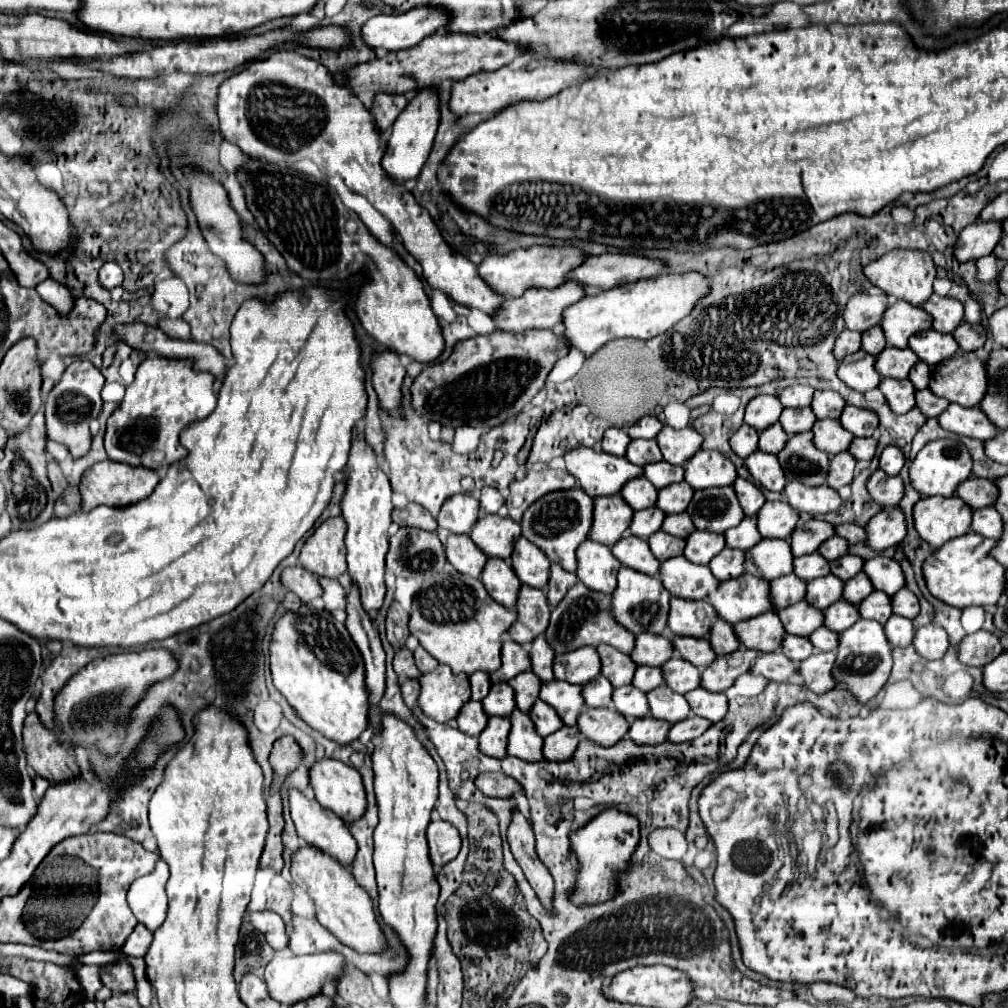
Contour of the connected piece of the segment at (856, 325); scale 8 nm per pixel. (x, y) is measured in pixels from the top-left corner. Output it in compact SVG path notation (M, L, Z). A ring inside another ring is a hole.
M862 291L858 295L852 295L844 309L846 327L864 333L866 329L876 327L880 323L880 317L886 307L888 307L888 297L884 293L868 295L866 291Z

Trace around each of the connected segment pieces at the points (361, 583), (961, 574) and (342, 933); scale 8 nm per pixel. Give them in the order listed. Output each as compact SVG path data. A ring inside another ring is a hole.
M358 427L352 433L352 449L346 467L346 491L340 501L342 517L348 525L346 549L348 549L348 573L356 581L366 611L378 611L384 601L384 557L388 553L388 527L392 513L392 489L388 475L380 469L374 449L364 441Z
M966 533L944 543L936 549L922 565L924 581L928 591L956 609L966 609L972 605L996 605L1004 593L1004 567L998 561L992 561L988 551L996 545L994 539L980 537L976 533Z
M302 843L292 853L292 879L300 885L316 907L316 919L330 931L338 941L356 949L358 953L382 953L386 949L384 933L376 923L376 911L368 893L356 885L356 879L348 867L340 865L334 857L328 857L324 851L314 849L308 843Z

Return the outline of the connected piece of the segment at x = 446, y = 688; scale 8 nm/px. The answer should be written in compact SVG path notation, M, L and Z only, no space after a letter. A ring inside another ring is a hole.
M438 665L432 673L420 675L418 707L426 717L448 723L470 699L468 675L454 675L448 665Z

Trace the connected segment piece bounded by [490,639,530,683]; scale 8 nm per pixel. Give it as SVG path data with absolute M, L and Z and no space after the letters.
M504 639L502 643L502 667L490 675L490 681L510 681L512 677L516 677L522 671L528 671L530 663L528 663L528 649L518 645L516 641Z

